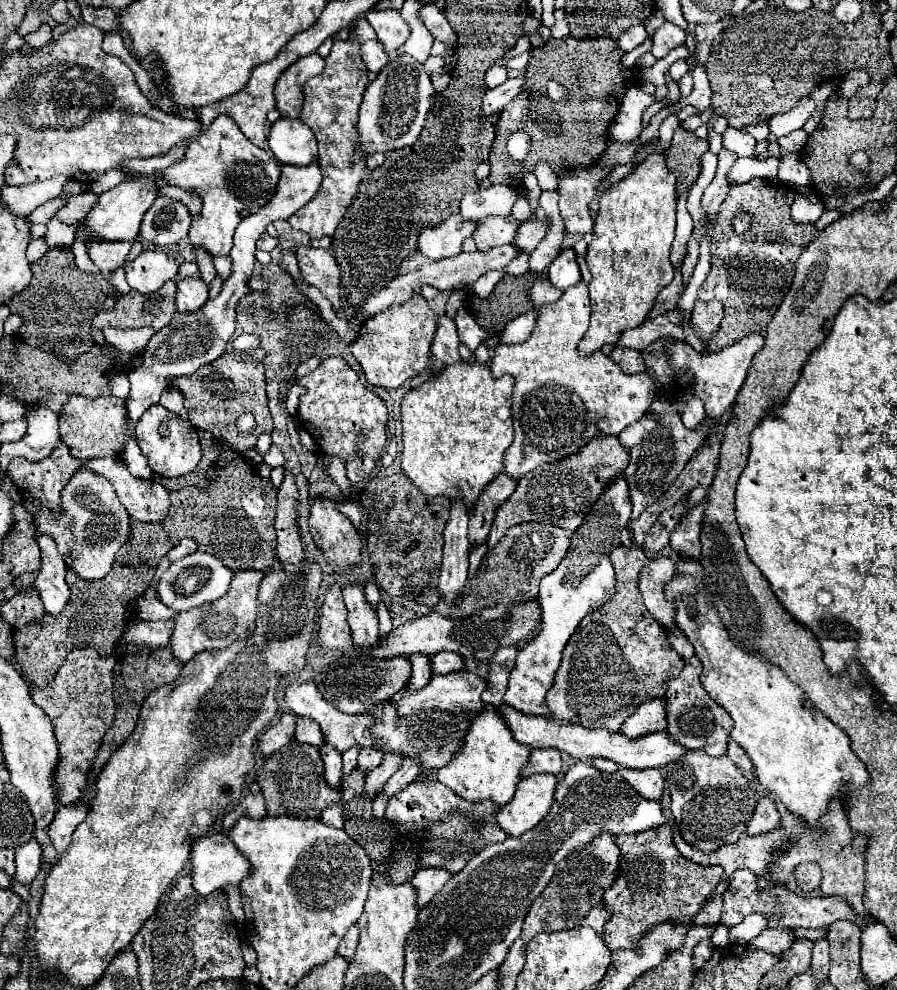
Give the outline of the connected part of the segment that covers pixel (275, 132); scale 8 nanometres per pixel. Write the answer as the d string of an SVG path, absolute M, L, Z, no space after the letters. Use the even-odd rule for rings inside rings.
M280 118L272 124L268 136L270 150L282 164L292 166L308 166L318 158L318 144L316 136L300 120Z

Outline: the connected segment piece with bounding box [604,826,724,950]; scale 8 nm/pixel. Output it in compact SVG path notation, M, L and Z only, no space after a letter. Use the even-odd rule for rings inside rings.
M660 826L658 830L646 830L642 834L616 836L614 842L620 848L620 868L618 868L618 876L614 884L604 892L604 906L612 914L610 922L606 924L606 934L604 934L604 942L610 950L618 950L618 948L634 950L634 946L638 946L638 942L648 930L664 922L690 924L694 914L700 910L702 902L714 892L714 888L718 886L724 874L722 866L700 866L684 858L672 842L670 826Z

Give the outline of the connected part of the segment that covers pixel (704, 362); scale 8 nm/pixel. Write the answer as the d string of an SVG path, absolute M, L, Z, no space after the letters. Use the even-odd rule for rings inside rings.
M750 334L730 346L726 346L724 350L720 352L714 352L714 354L700 354L696 352L688 342L684 340L674 340L672 342L666 342L664 344L664 352L668 354L668 362L670 362L670 368L672 368L672 380L674 380L674 386L682 386L680 378L684 374L692 374L694 376L694 382L690 386L690 392L696 394L702 402L706 402L706 412L708 412L708 418L714 418L714 422L720 422L722 414L734 404L734 398L740 390L740 386L744 384L744 378L746 378L746 372L750 368L750 362L754 358L754 354L764 346L764 336L762 334Z

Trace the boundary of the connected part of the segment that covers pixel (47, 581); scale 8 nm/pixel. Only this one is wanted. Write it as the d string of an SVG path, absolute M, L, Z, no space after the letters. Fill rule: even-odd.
M36 532L36 540L42 550L42 566L40 574L34 580L34 586L40 592L40 598L44 602L44 610L48 614L60 614L66 602L70 600L70 588L64 580L66 576L66 564L62 556L58 554L54 540L44 536L42 532Z

